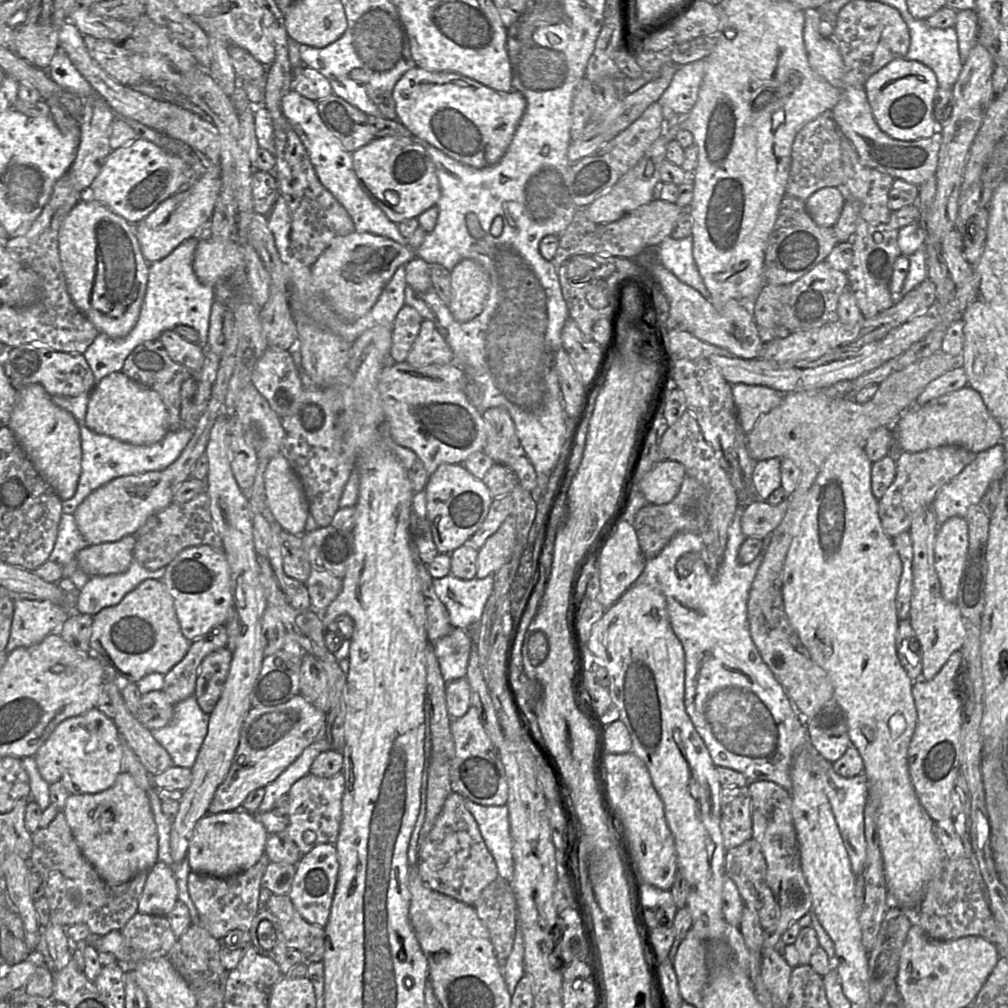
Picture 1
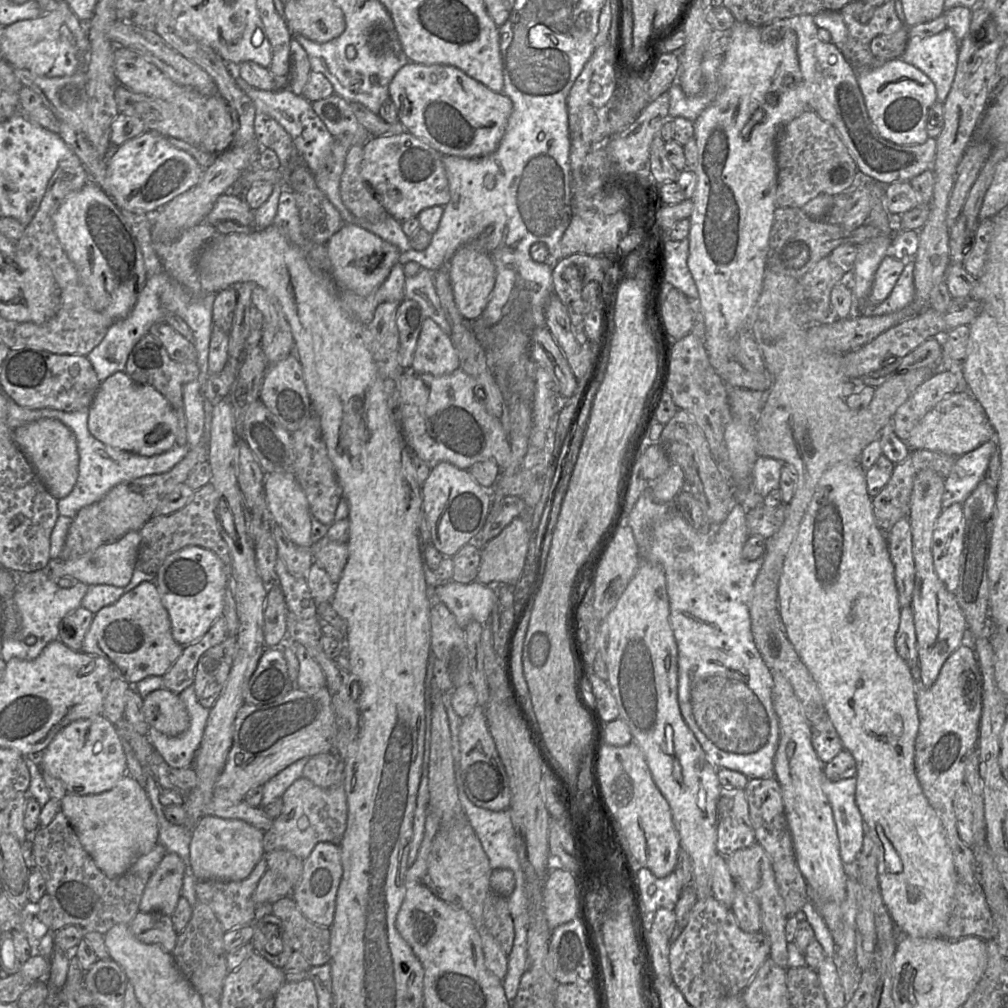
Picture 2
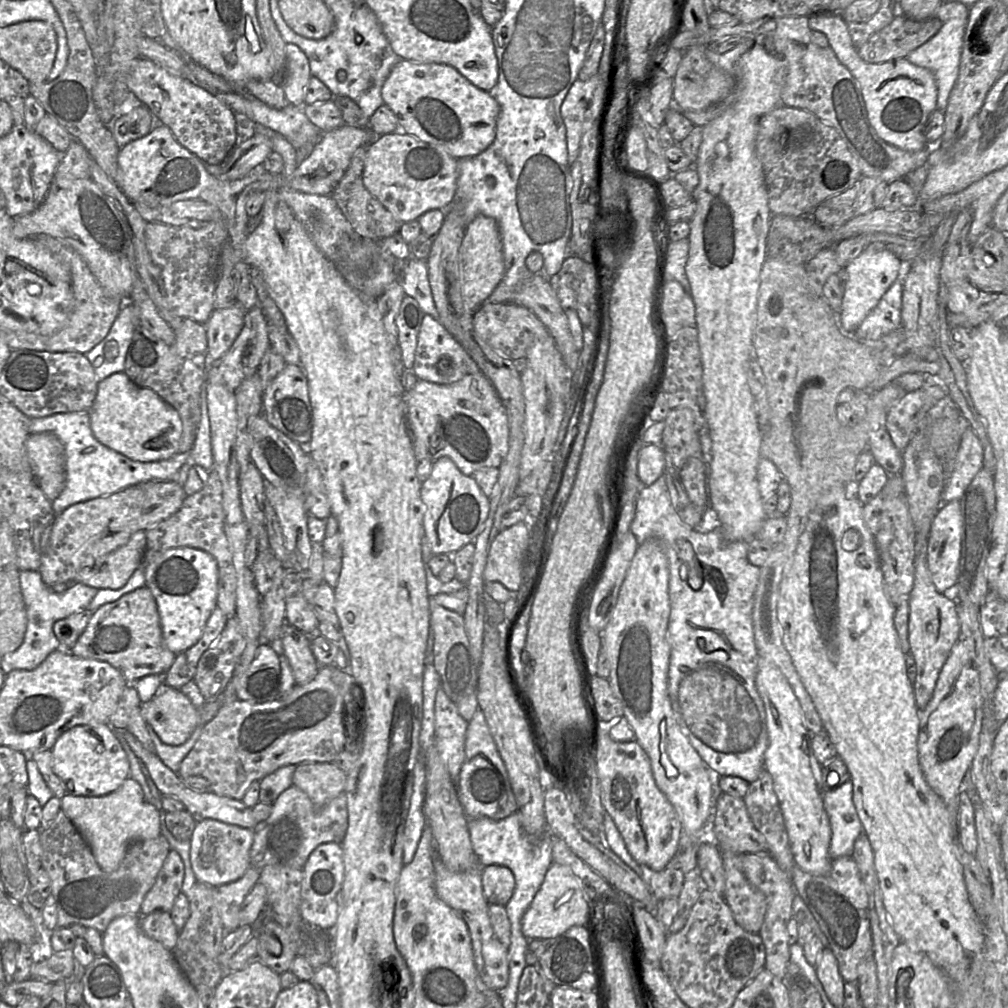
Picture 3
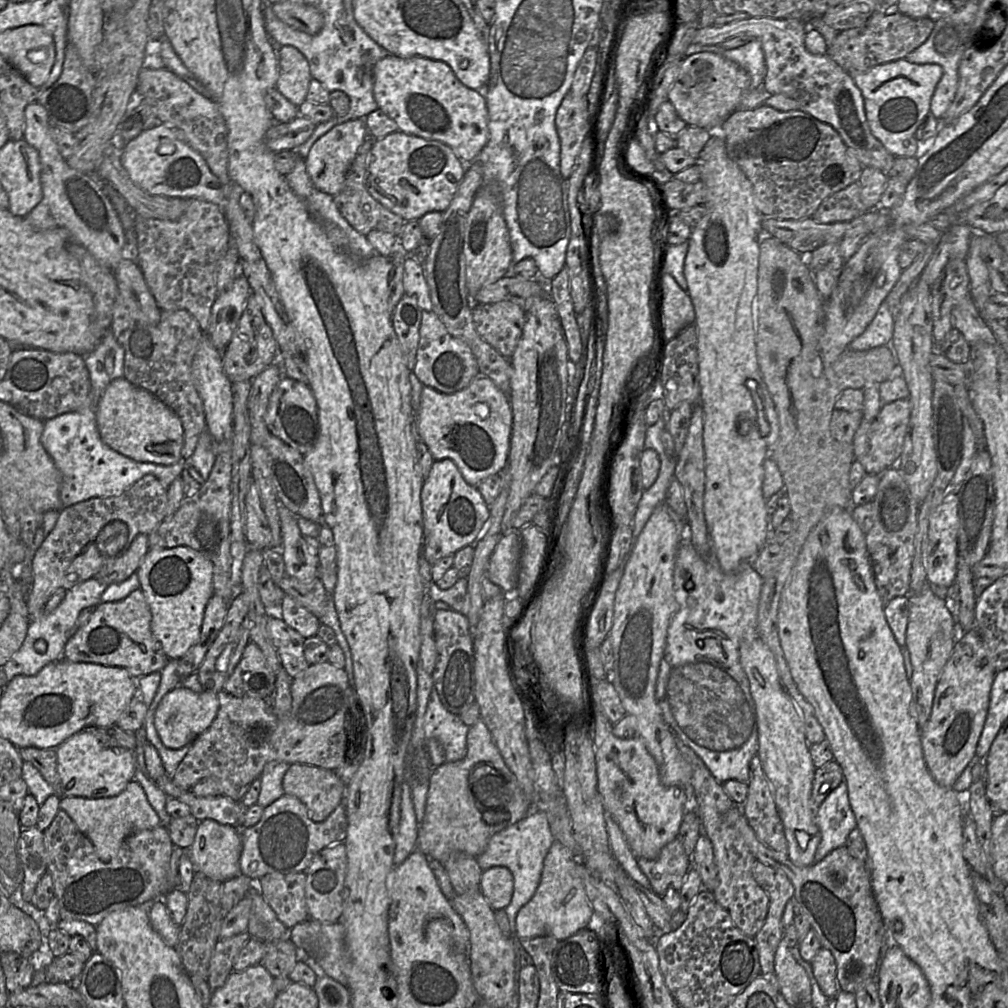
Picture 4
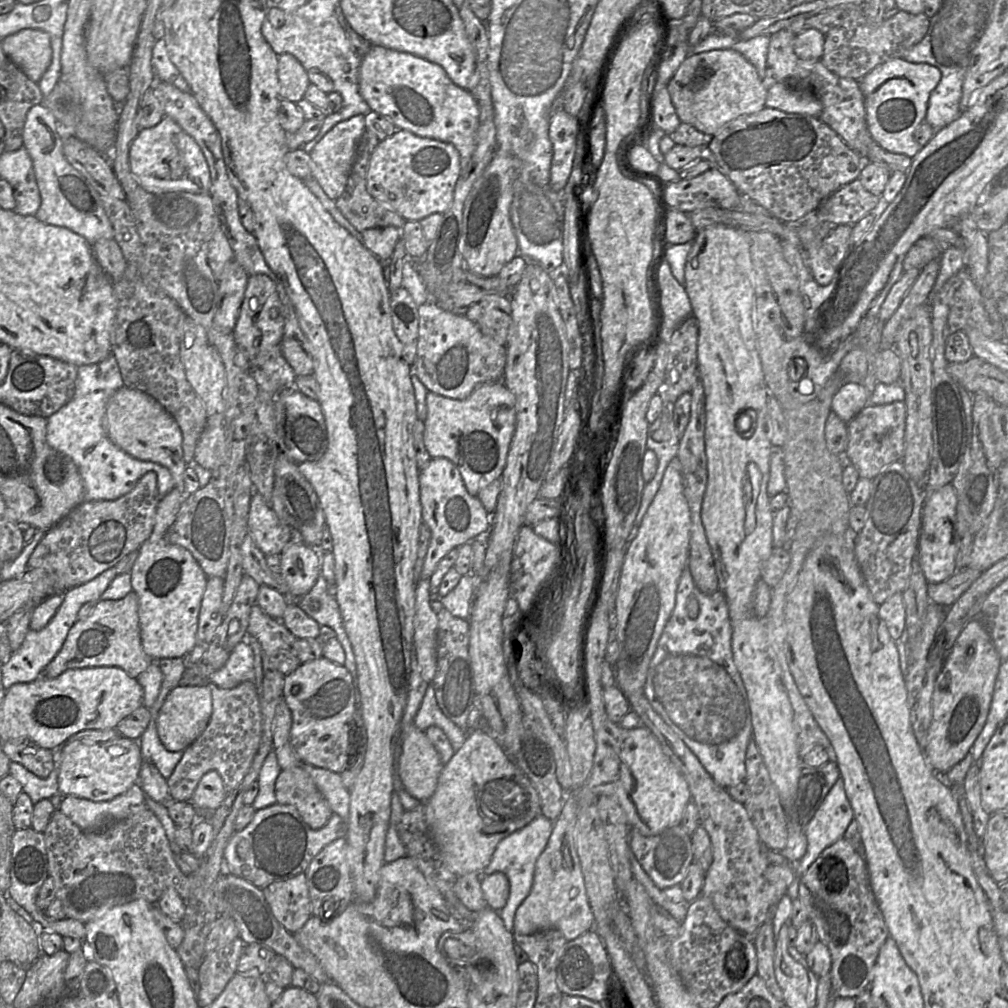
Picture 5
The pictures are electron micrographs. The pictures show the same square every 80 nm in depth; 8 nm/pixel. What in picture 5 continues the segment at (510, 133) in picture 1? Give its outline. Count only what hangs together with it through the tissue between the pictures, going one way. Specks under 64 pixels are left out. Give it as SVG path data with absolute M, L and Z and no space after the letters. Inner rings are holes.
M371 45L360 65L359 90L371 110L389 118L398 129L453 144L460 154L461 169L467 167L475 150L479 107L470 91L457 86L441 66L413 54Z

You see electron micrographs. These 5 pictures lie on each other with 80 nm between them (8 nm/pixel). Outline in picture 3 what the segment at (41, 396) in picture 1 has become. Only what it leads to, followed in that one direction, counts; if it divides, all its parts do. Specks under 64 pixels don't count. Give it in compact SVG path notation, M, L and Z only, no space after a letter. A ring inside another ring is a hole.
M50 432L32 433L26 440L32 472L50 501L56 500L66 486L64 446Z

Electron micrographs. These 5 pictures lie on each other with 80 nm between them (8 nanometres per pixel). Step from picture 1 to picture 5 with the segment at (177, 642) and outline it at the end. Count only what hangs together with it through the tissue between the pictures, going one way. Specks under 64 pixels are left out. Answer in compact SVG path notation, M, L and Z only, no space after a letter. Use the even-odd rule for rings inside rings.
M133 590L119 600L99 600L95 609L88 617L77 620L69 630L61 650L46 666L42 675L47 678L55 678L64 671L72 668L118 666L125 670L131 677L137 678L153 661L146 654L142 646L139 622L139 597Z

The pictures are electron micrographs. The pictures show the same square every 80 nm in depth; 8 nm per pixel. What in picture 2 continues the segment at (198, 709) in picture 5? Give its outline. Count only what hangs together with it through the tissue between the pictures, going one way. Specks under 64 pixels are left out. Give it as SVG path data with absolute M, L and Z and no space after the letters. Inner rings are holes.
M161 687L143 698L144 715L149 726L167 736L178 736L190 724L187 709L178 694Z

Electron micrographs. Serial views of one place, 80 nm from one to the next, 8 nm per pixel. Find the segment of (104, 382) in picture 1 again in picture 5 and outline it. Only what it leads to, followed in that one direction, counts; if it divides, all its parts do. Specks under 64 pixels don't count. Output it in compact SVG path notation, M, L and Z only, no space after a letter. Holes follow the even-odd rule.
M127 386L118 389L110 398L105 414L105 428L110 441L130 456L167 467L173 478L173 487L183 489L187 463L183 457L182 432L174 417L150 395Z

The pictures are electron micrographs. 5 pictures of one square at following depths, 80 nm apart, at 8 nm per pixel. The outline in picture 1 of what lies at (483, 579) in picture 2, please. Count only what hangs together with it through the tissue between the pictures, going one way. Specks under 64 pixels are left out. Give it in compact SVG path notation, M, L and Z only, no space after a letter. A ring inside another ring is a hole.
M510 515L478 550L477 578L496 574L510 559L516 544L516 521Z

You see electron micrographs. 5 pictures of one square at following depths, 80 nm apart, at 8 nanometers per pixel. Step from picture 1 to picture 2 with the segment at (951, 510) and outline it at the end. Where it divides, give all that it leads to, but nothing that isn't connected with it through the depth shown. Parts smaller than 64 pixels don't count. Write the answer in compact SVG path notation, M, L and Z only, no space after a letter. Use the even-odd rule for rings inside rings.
M995 440L983 443L976 449L956 457L955 463L944 480L942 509L954 503L963 504L977 485L986 477L993 453L998 451Z

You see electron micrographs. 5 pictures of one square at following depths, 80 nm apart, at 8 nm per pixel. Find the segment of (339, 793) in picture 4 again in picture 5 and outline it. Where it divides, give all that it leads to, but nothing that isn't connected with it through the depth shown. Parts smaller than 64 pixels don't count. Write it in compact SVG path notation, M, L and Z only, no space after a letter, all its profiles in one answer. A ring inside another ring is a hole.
M304 766L282 770L275 783L277 803L293 805L312 829L322 828L332 811Z

